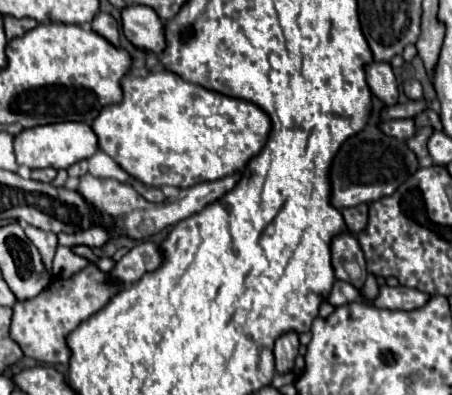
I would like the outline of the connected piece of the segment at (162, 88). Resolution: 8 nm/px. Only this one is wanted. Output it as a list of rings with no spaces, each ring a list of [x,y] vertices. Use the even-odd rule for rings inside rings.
[[[168,70],[150,72],[146,78],[128,74],[122,78],[120,86],[124,90],[124,100],[120,104],[104,106],[98,118],[92,122],[92,130],[98,136],[98,148],[110,154],[118,162],[118,166],[124,168],[124,172],[128,172],[132,178],[140,180],[146,186],[188,188],[200,182],[220,180],[224,176],[236,174],[248,164],[252,156],[262,150],[266,136],[272,128],[266,112],[252,102],[212,92],[198,84],[186,82],[184,78]]]

